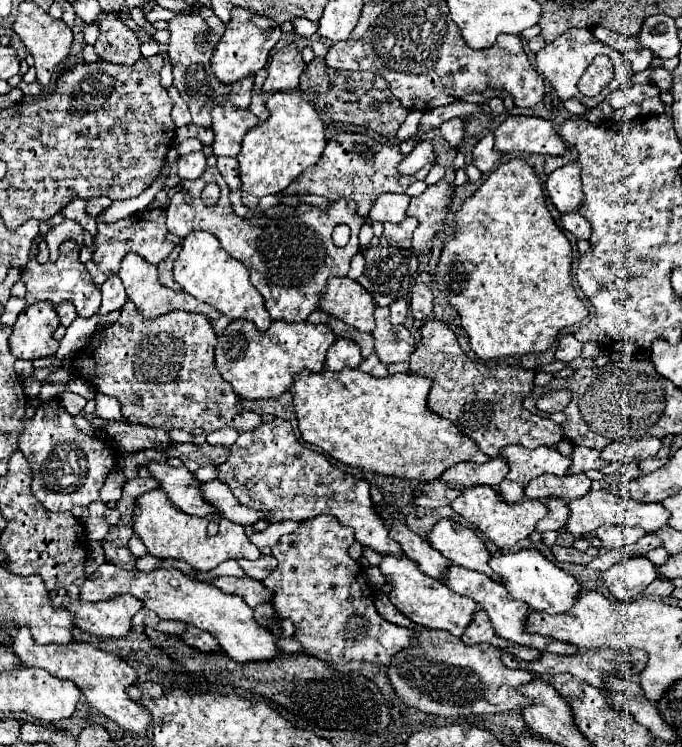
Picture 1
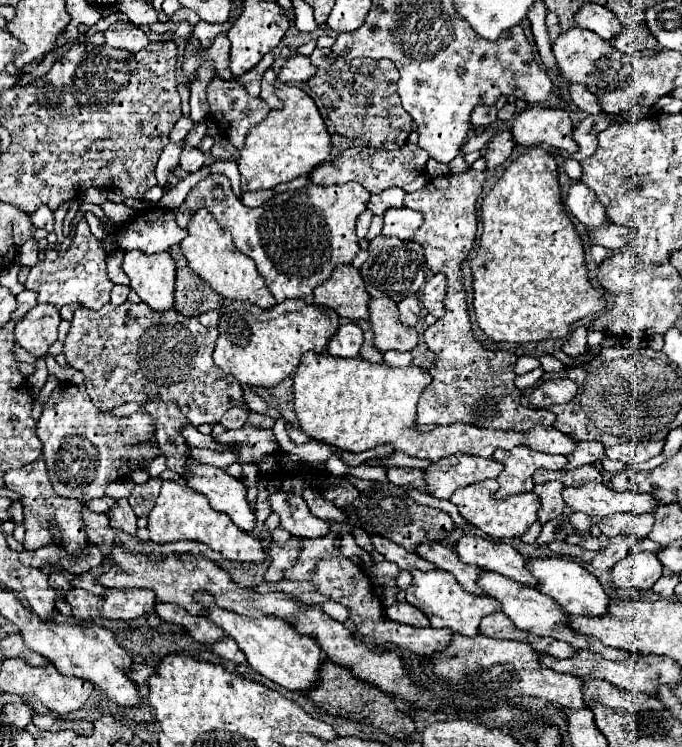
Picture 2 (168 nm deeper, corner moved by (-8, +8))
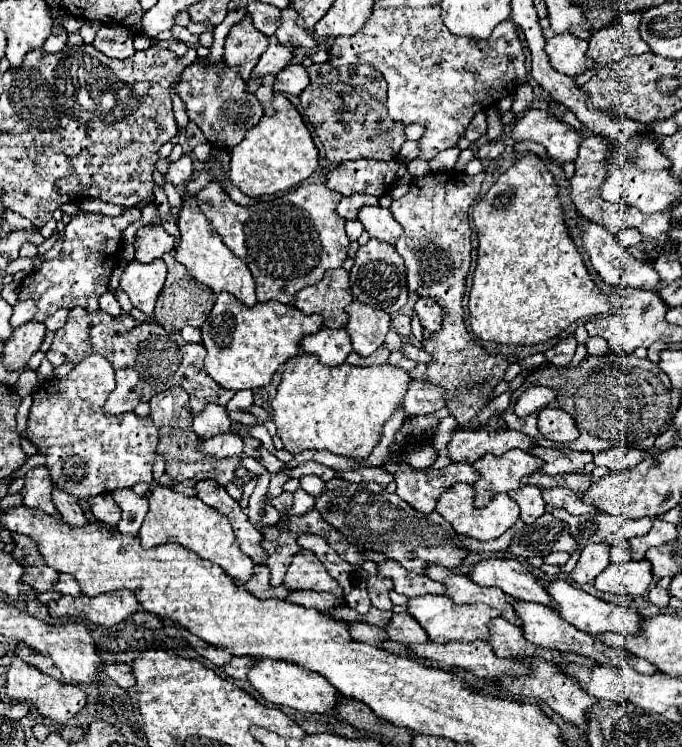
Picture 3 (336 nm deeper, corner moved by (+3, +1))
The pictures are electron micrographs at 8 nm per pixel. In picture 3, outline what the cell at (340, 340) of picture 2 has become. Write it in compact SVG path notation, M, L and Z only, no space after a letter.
M322 327L318 333L306 335L300 341L300 347L306 353L318 355L320 363L330 365L330 367L344 363L352 351L346 329L328 329L328 327Z

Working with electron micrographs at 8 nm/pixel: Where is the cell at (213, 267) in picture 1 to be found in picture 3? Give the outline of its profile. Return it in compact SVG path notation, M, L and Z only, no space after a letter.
M186 197L184 207L180 211L178 227L180 227L182 237L180 237L180 245L176 247L176 253L174 253L176 261L180 261L196 281L208 285L214 293L228 291L236 299L240 299L244 305L248 305L248 307L254 305L256 289L254 289L254 279L250 275L250 269L236 255L232 255L230 249L222 243L220 235L212 229L210 221L202 213L202 209L198 207L194 197Z

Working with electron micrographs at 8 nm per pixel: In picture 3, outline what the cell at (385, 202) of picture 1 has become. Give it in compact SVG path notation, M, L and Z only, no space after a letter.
M356 193L356 195L348 195L340 201L336 213L344 219L356 219L358 217L358 211L360 207L364 205L378 205L378 199L372 197L372 195L366 195L366 193Z

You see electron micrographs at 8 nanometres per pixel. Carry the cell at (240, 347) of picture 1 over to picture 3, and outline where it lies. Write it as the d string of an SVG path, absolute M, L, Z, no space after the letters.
M218 293L212 311L200 327L202 343L208 351L204 369L220 387L230 391L266 387L270 385L274 371L290 357L298 355L300 339L304 335L316 333L320 327L320 315L306 315L292 305L266 301L246 307L230 293Z

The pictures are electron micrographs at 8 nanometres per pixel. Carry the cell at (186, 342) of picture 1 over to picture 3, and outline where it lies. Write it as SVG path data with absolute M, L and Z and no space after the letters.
M76 307L70 311L66 325L56 331L46 359L58 367L62 363L78 363L88 353L104 355L116 371L116 389L104 405L106 413L132 411L138 403L150 401L150 397L172 385L182 385L190 395L194 415L198 415L208 403L218 401L220 385L202 367L206 357L204 345L188 343L180 333L170 333L160 325L136 321L130 315L110 317L104 311L88 313L86 309Z

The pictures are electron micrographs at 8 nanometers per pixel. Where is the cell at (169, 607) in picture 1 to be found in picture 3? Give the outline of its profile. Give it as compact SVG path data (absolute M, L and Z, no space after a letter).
M258 661L250 669L248 679L250 679L252 687L268 703L292 707L292 709L298 709L304 713L326 713L326 711L332 711L340 701L338 691L334 689L334 685L328 683L328 679L324 679L312 671L304 671L302 667L298 667L294 663L286 663L286 661Z

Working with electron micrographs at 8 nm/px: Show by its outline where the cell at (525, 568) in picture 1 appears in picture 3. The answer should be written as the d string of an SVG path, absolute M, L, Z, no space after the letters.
M552 581L548 585L548 593L552 595L552 599L560 605L558 613L562 615L562 619L566 619L568 623L572 623L576 629L586 631L590 635L600 635L600 633L620 633L620 635L638 635L640 627L642 627L642 615L638 615L634 609L626 609L608 601L602 601L598 597L592 597L590 593L582 591L580 587L568 583L568 581Z

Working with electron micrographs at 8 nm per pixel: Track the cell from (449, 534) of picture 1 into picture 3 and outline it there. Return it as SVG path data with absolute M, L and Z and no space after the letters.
M516 559L480 561L470 573L470 579L482 587L498 587L514 599L556 609L556 603L552 601L552 597L548 597L544 585Z

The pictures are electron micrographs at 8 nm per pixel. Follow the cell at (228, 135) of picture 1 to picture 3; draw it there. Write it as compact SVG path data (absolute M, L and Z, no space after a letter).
M196 59L182 71L176 85L176 95L184 101L188 119L196 123L208 143L218 149L232 149L238 145L244 139L246 131L258 125L262 119L260 101L246 91L246 83L242 81L240 73L228 67L224 61L212 63L208 59Z

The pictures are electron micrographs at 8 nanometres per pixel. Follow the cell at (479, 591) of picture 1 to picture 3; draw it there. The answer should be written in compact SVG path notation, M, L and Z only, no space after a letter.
M516 601L514 607L516 607L518 617L522 619L524 637L528 637L530 643L536 643L536 645L548 647L548 649L556 649L556 651L572 651L572 653L584 655L584 657L594 659L594 661L604 663L604 665L630 665L630 667L634 667L636 671L646 673L646 675L658 673L658 671L656 671L656 665L652 665L650 661L640 659L640 657L634 657L634 655L630 655L630 653L624 651L624 649L616 649L616 647L608 647L608 645L600 643L596 637L592 637L592 635L588 635L588 633L584 633L584 631L578 631L574 625L568 625L568 623L566 623L554 609L550 609L550 607L544 607L544 605L538 605L538 603L524 603L524 601Z

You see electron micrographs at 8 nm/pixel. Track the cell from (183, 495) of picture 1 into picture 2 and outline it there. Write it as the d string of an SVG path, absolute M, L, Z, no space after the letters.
M197 460L187 462L185 484L187 488L207 496L211 508L225 512L245 532L255 530L255 514L247 504L245 486L241 480L229 476L225 470L215 466L203 466Z

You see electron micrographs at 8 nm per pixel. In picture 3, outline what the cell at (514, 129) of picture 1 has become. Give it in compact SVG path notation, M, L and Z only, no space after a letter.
M538 109L526 111L512 129L514 141L536 141L546 147L548 155L560 165L576 161L578 147L582 143L582 133L572 129L568 123L562 123L554 115Z

